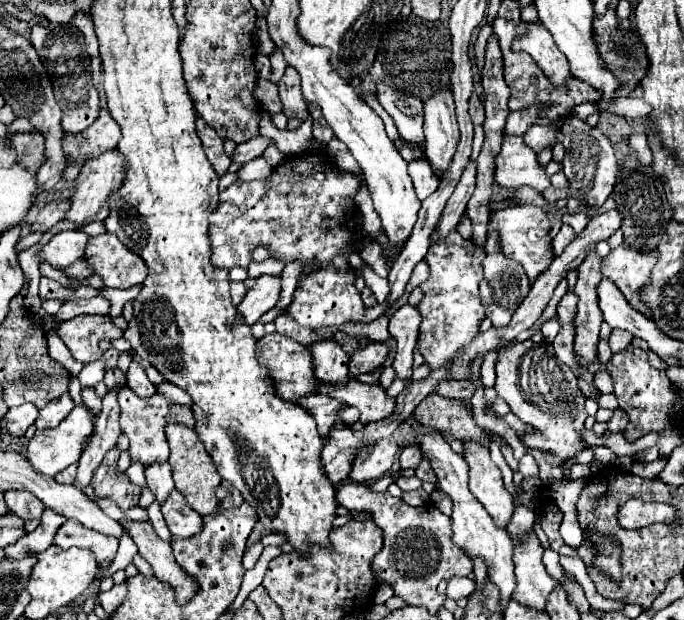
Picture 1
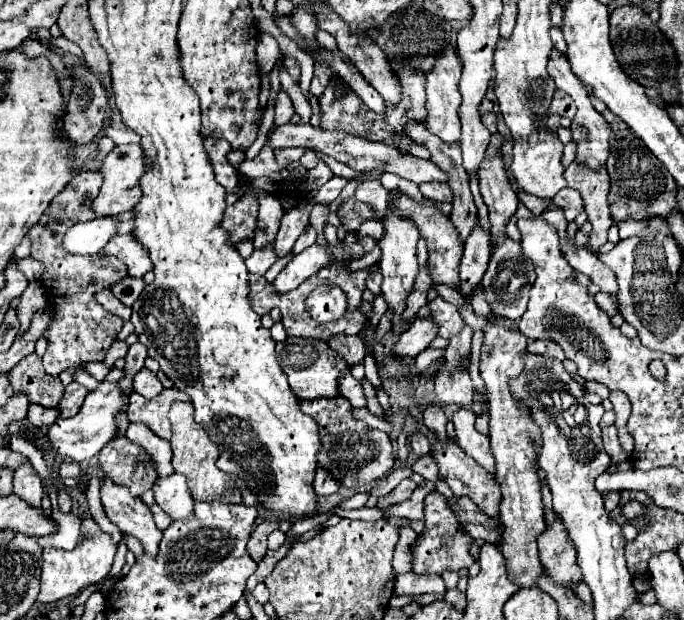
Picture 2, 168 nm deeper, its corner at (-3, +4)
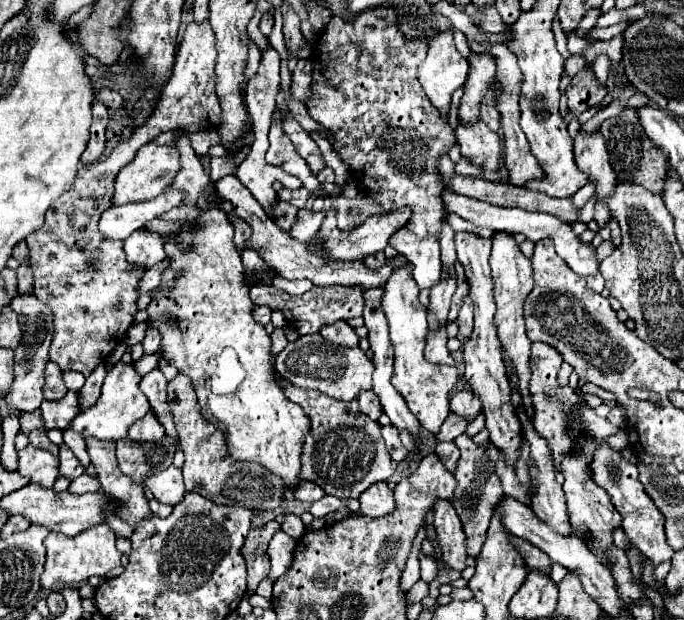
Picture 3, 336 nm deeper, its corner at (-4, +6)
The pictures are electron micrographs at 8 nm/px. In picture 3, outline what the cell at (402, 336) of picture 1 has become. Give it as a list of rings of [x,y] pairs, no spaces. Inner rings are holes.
[[[405,227],[405,229],[399,229],[391,237],[389,245],[395,247],[409,261],[413,261],[413,279],[417,281],[419,287],[433,287],[437,283],[437,277],[441,275],[441,257],[439,257],[437,235],[419,239],[415,233],[411,233]]]

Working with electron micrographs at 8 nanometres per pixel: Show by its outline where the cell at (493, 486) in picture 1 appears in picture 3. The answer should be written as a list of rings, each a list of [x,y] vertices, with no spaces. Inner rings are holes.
[[[459,389],[451,397],[451,411],[473,419],[481,411],[481,399],[471,389]]]

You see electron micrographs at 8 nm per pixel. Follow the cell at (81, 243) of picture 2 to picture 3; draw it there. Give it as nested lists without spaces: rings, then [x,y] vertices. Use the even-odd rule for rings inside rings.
[[[169,189],[151,201],[111,207],[101,215],[99,229],[105,237],[109,237],[113,241],[117,241],[117,239],[123,241],[133,231],[145,227],[151,219],[161,217],[165,211],[169,211],[173,207],[179,207],[183,203],[183,199],[185,199],[185,191]]]

